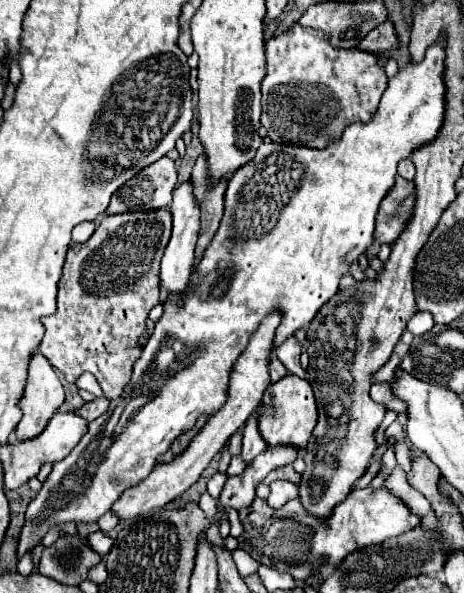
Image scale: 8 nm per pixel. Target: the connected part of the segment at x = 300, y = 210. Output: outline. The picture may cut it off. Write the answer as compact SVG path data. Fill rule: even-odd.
M438 41L428 47L422 63L408 63L390 79L378 111L368 125L348 125L342 139L322 151L264 141L254 159L234 171L228 181L222 223L202 259L192 267L188 291L164 299L164 313L156 321L154 333L144 345L142 357L136 361L132 379L122 395L110 401L108 411L88 425L88 431L72 453L54 463L52 473L26 509L26 523L16 549L18 559L42 545L42 537L56 525L96 523L126 489L150 475L156 459L164 455L182 433L192 429L200 415L216 415L228 399L232 367L262 319L272 313L280 313L282 317L274 335L274 349L298 329L312 323L322 305L336 295L340 279L352 273L352 265L374 243L374 217L386 191L392 189L398 161L436 137L444 119L446 87L442 71L444 41ZM164 349L174 351L172 363L154 365L156 355Z

